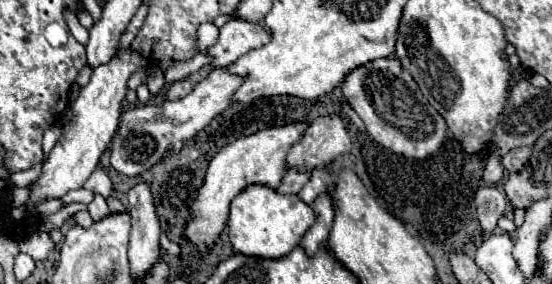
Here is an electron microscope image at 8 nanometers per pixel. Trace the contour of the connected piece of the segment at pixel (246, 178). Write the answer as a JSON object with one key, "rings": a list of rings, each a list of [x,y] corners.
{"rings":[[[295,120],[283,126],[269,126],[263,130],[257,130],[255,134],[249,136],[241,136],[235,142],[223,146],[215,158],[211,160],[209,168],[207,168],[207,176],[205,176],[205,184],[199,190],[199,196],[191,208],[191,220],[187,224],[185,236],[201,250],[201,252],[209,252],[211,246],[215,244],[215,240],[219,238],[225,222],[227,222],[227,214],[229,214],[229,204],[231,200],[247,186],[247,184],[267,184],[271,188],[277,188],[283,180],[283,176],[287,174],[289,166],[287,166],[287,154],[291,150],[291,146],[295,146],[305,130],[309,128],[309,120]]]}

